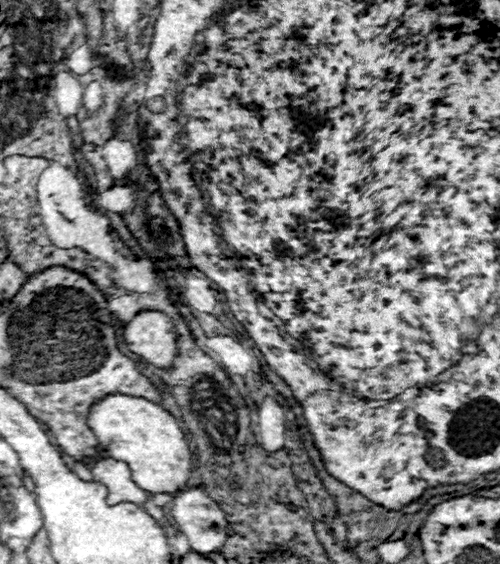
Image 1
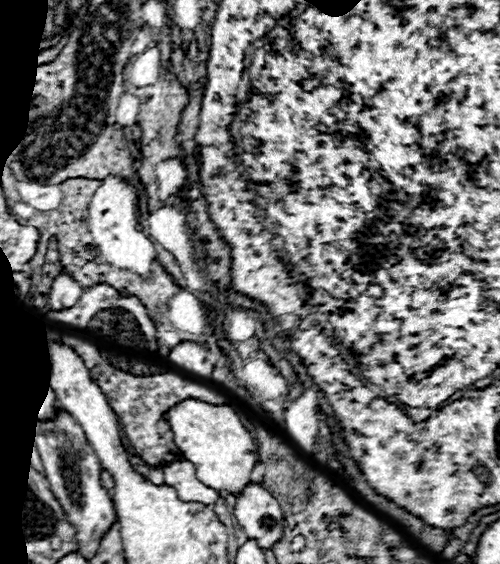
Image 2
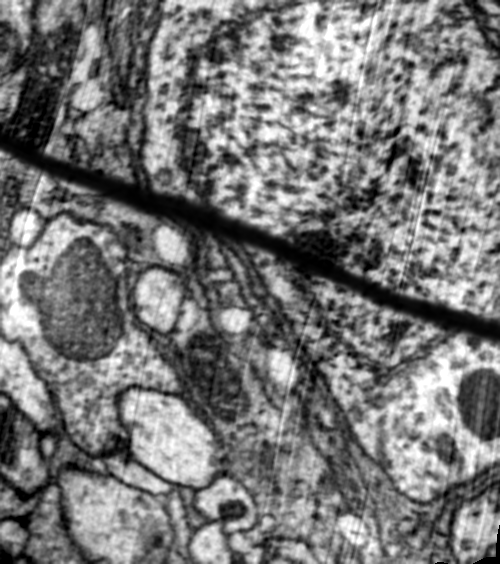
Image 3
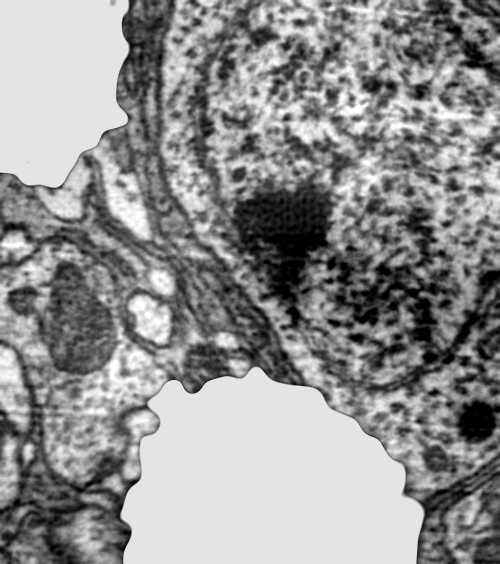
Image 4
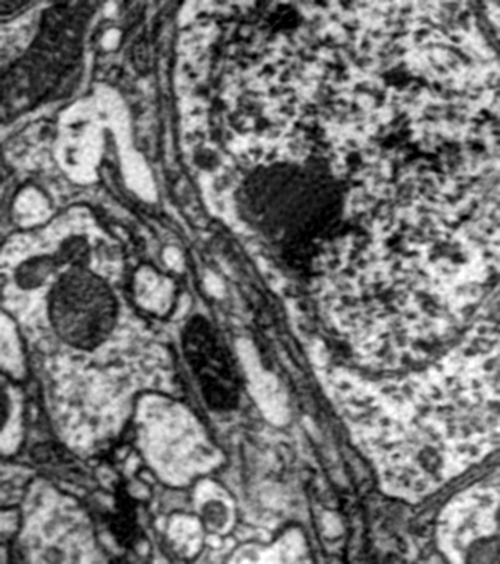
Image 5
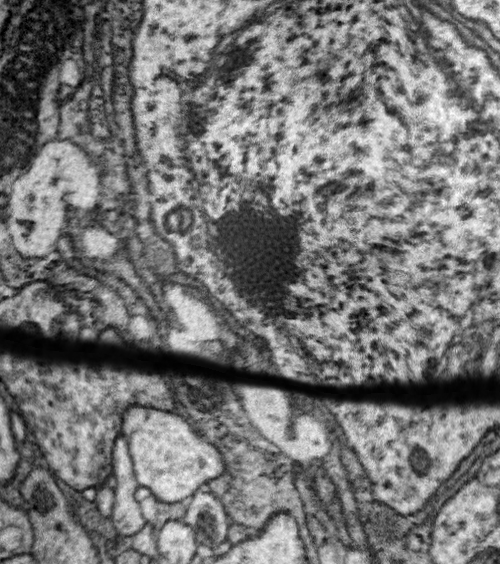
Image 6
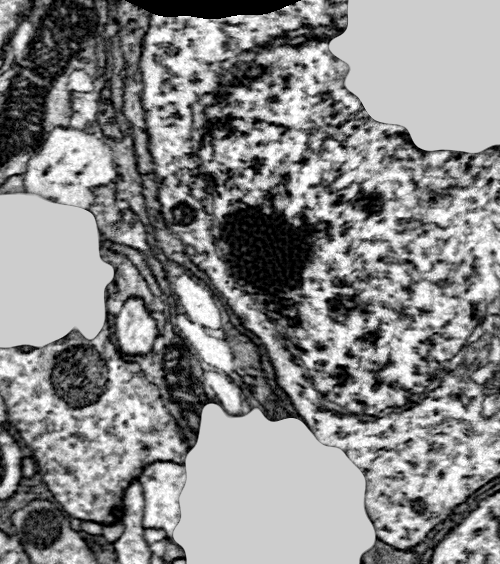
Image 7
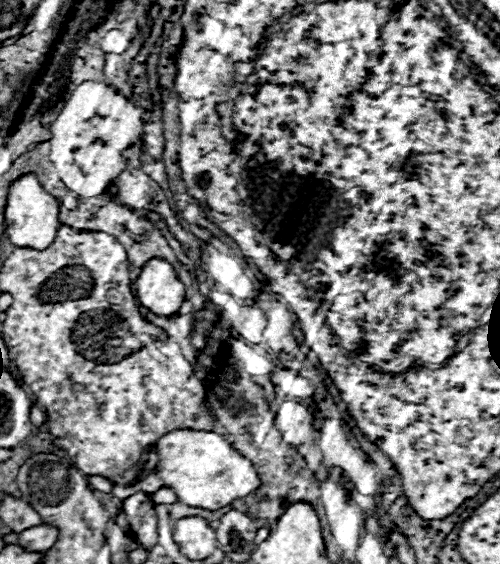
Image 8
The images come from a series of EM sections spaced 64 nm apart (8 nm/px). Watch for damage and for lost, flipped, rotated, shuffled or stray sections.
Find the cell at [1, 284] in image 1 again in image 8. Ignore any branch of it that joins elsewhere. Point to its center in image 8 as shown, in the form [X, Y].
[32, 214]

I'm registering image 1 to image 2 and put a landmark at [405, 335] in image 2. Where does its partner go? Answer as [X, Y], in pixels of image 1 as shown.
[355, 327]

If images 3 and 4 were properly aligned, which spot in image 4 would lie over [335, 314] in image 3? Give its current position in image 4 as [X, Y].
[316, 334]

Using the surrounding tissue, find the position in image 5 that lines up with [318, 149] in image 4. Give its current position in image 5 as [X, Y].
[337, 142]

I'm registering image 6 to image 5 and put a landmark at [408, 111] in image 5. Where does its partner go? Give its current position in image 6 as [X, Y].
[357, 142]

